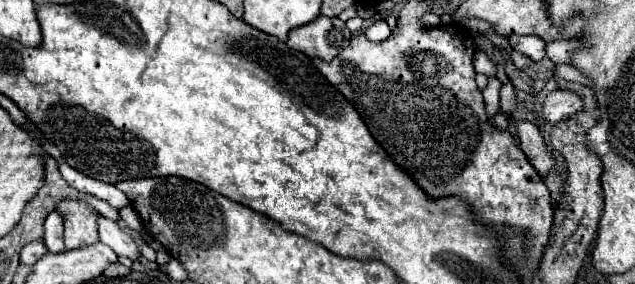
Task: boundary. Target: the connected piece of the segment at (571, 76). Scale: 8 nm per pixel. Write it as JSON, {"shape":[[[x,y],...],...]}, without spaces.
{"shape":[[[555,64],[553,66],[553,74],[557,74],[559,78],[567,80],[567,82],[579,82],[579,84],[585,84],[585,78],[569,64]]]}

